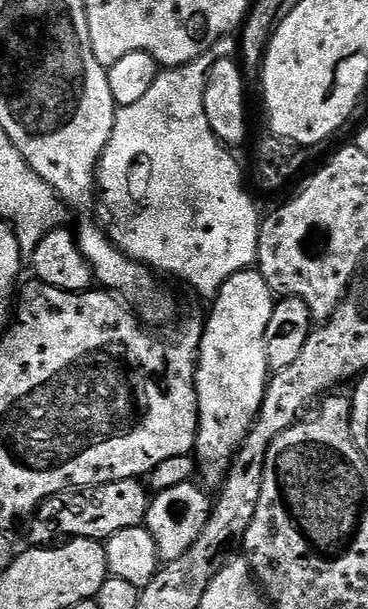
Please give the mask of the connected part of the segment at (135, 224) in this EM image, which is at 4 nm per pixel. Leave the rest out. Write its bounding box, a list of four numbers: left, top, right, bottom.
[96,34,260,300]

